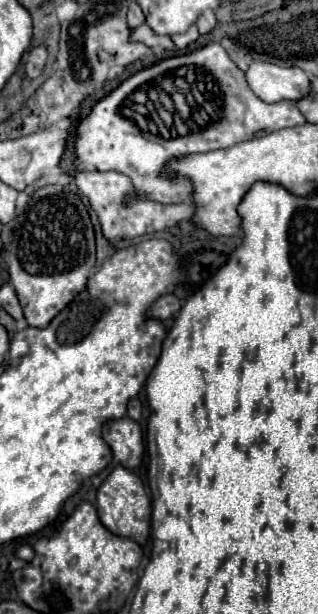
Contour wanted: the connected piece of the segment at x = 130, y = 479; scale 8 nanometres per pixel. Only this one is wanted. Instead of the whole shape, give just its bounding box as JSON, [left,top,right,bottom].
[96,466,150,544]

